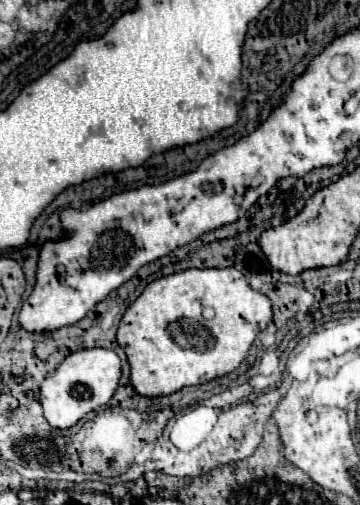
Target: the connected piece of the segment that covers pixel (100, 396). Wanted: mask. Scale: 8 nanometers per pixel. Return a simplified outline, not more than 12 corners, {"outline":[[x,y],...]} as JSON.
{"outline":[[81,349],[39,389],[51,427],[69,429],[115,393],[121,361]]}

